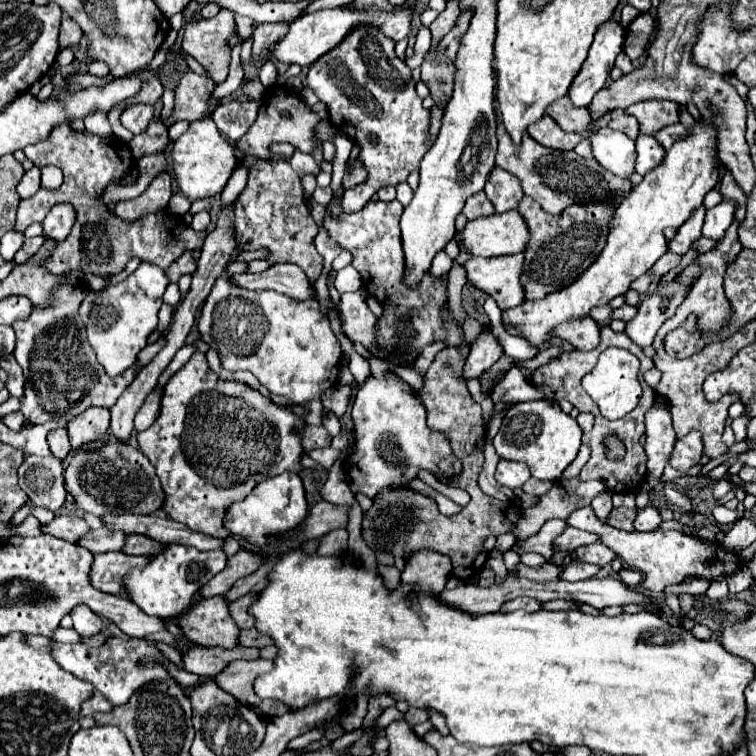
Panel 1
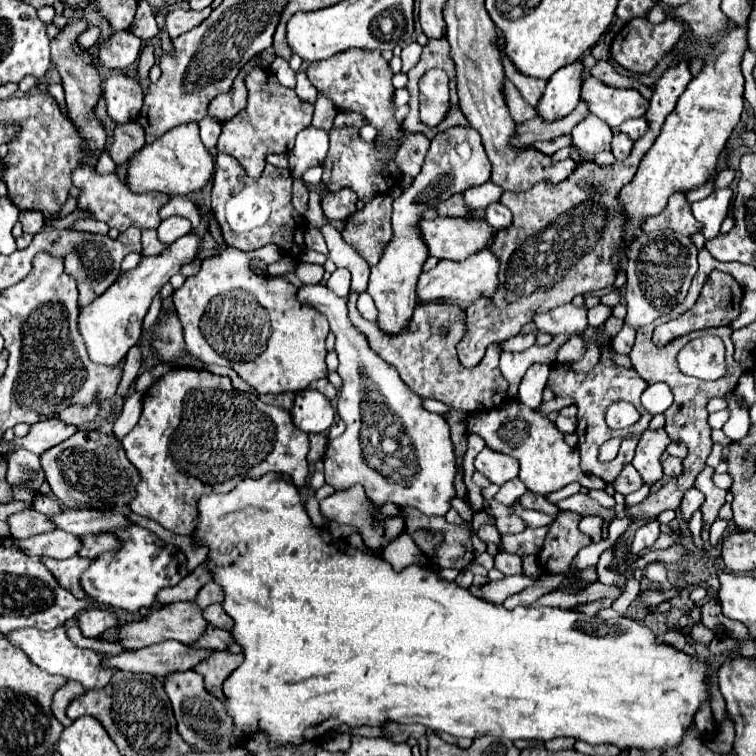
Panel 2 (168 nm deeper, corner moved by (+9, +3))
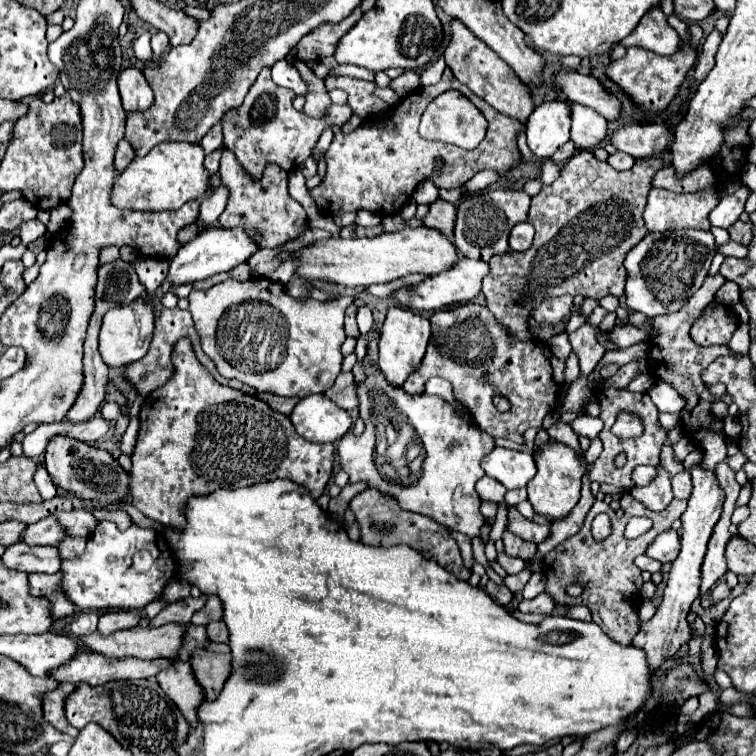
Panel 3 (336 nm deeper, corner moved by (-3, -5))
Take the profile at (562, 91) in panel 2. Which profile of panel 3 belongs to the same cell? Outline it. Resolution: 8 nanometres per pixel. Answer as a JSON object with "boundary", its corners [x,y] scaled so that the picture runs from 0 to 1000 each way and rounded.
{"boundary":[[[749,130],[717,135],[696,164],[698,193],[712,209],[728,209],[754,185],[757,140]]]}

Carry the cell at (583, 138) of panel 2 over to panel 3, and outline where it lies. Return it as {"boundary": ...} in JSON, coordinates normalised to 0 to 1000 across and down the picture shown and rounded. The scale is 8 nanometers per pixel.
{"boundary":[[[757,138],[757,185],[762,196],[791,196],[804,183],[804,159],[783,143]]]}

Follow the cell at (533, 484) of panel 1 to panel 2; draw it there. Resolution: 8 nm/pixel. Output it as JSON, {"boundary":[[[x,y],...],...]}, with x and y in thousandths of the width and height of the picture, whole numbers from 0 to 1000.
{"boundary":[[[677,632],[675,638],[669,638],[669,640],[661,646],[661,651],[659,651],[653,659],[656,659],[659,664],[669,667],[669,669],[677,669],[693,651],[696,651],[693,638],[685,635],[685,632]]]}

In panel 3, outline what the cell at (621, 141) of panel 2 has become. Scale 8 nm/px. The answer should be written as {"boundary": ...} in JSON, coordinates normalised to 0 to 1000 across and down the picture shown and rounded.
{"boundary":[[[812,201],[812,204],[807,204],[804,217],[807,217],[810,222],[815,222],[815,225],[831,225],[831,222],[836,222],[839,212],[841,212],[839,206],[831,206],[831,204],[825,204],[825,201]]]}

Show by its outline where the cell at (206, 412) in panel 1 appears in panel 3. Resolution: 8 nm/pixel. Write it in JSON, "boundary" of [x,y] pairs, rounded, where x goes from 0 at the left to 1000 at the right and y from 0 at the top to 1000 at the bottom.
{"boundary":[[[238,450],[233,455],[228,479],[233,484],[230,497],[201,521],[193,524],[185,542],[185,571],[175,601],[175,667],[196,685],[209,688],[225,698],[246,696],[246,667],[254,656],[275,656],[291,646],[312,648],[336,643],[344,638],[378,632],[402,646],[418,661],[429,653],[442,616],[442,590],[415,587],[402,582],[386,566],[381,550],[365,545],[339,524],[320,521],[310,513],[288,508],[259,476],[251,452]]]}

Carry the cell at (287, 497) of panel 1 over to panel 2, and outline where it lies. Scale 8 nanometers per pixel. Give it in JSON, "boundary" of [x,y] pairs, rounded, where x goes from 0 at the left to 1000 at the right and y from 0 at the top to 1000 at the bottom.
{"boundary":[[[354,624],[341,635],[320,635],[302,653],[270,653],[262,661],[262,693],[254,709],[257,722],[275,725],[275,754],[280,767],[296,780],[296,807],[310,820],[310,831],[304,833],[310,849],[320,857],[323,876],[296,899],[296,921],[299,921],[299,942],[307,947],[310,963],[304,984],[315,987],[320,979],[331,976],[339,968],[349,968],[354,974],[357,989],[378,989],[394,987],[399,981],[415,981],[426,976],[434,966],[444,966],[458,958],[463,963],[476,960],[511,960],[513,955],[526,958],[561,958],[569,966],[593,968],[598,974],[661,974],[672,979],[730,979],[738,974],[757,974],[762,979],[772,979],[778,984],[812,984],[820,992],[825,989],[889,989],[902,981],[902,971],[907,960],[915,958],[921,934],[931,926],[939,926],[937,918],[937,881],[929,873],[913,870],[881,852],[870,852],[865,839],[844,825],[836,817],[815,817],[815,820],[794,820],[791,815],[772,815],[762,807],[741,807],[741,804],[683,804],[669,807],[667,802],[656,802],[643,796],[640,791],[627,788],[622,780],[608,778],[603,770],[587,767],[579,757],[563,749],[537,749],[524,757],[505,735],[495,735],[476,725],[458,722],[458,714],[437,714],[437,704],[429,698],[418,698],[407,685],[402,667],[392,643],[373,627]]]}

